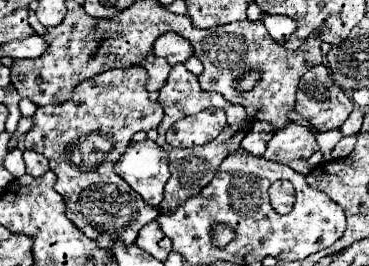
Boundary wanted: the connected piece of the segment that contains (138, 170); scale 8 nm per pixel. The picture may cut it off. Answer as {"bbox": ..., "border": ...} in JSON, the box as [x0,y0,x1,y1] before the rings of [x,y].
{"bbox":[115,142,169,206],"border":[[[131,142],[127,152],[117,160],[115,172],[143,196],[151,206],[163,200],[163,188],[169,180],[169,158],[155,142]]]}

